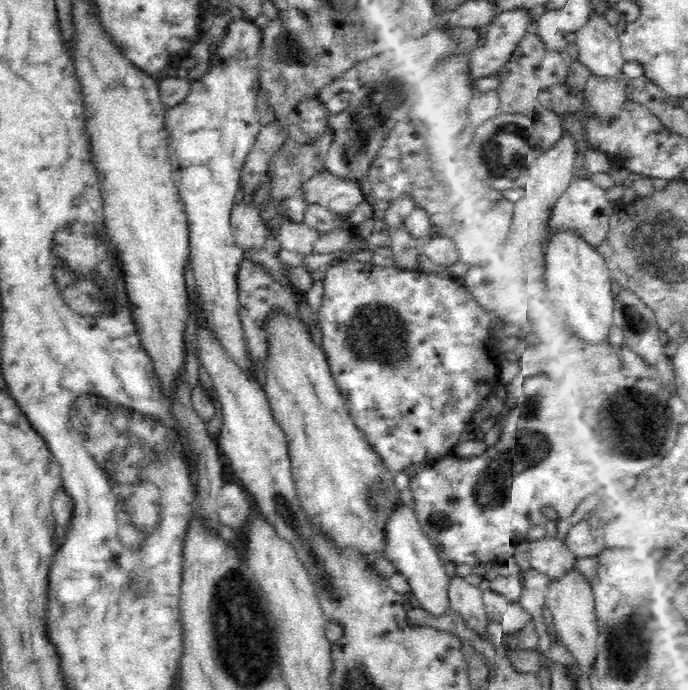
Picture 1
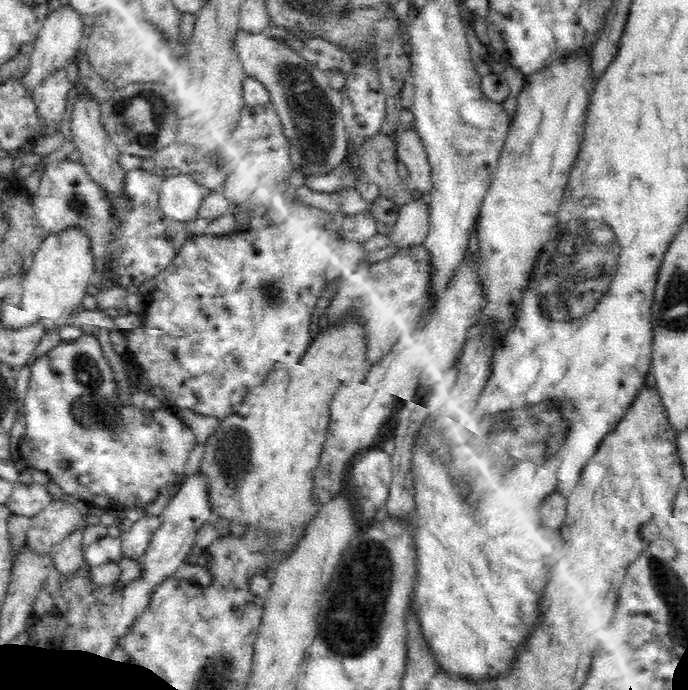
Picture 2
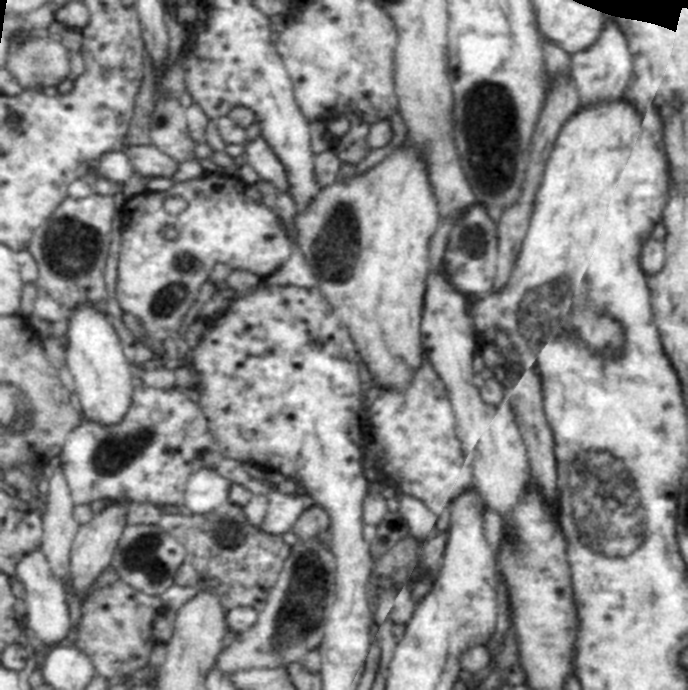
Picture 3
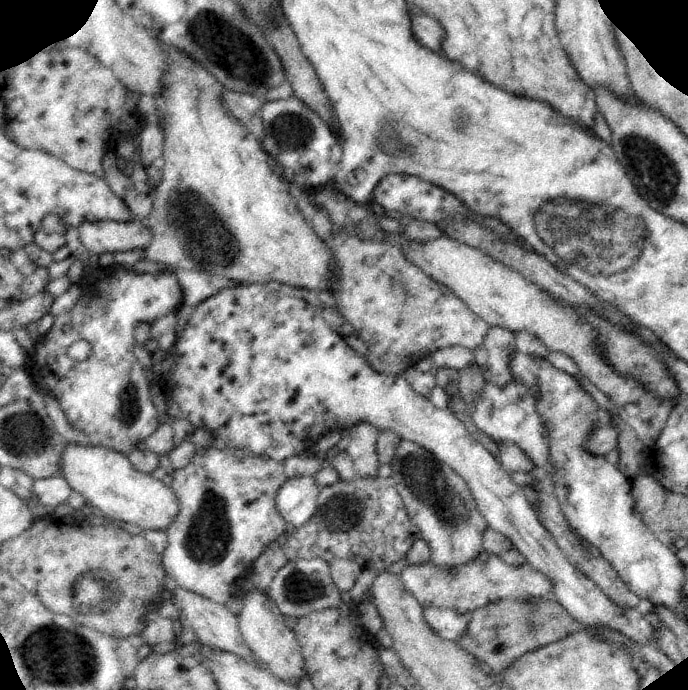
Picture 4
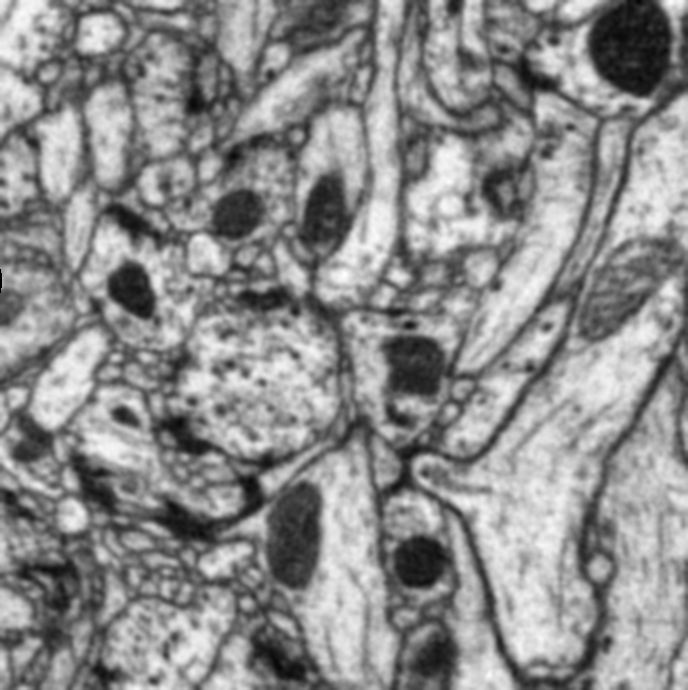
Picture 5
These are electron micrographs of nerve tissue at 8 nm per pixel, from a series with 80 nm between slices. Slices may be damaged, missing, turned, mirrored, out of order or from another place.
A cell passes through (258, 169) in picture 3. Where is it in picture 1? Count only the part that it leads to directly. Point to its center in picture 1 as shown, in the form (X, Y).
(466, 600)

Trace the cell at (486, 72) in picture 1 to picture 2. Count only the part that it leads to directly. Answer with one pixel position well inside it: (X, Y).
(157, 5)

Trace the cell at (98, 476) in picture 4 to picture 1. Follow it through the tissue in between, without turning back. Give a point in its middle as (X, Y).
(580, 281)

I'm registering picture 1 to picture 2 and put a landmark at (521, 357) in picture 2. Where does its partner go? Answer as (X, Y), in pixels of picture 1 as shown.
(131, 361)

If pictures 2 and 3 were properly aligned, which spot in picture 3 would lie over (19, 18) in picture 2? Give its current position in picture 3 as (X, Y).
(6, 630)

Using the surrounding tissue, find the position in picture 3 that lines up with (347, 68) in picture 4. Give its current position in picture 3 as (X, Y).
(558, 234)

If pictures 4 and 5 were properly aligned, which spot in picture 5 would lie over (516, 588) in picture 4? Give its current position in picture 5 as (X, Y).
(350, 33)

